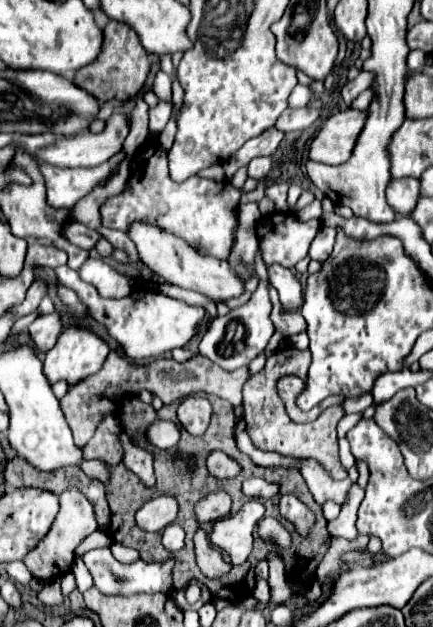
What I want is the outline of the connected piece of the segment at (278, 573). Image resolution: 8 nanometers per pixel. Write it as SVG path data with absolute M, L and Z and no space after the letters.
M276 551L270 555L268 563L270 563L270 577L268 577L270 607L278 607L278 605L286 603L290 597L294 597L296 591L290 587L288 577L284 573L284 561Z

